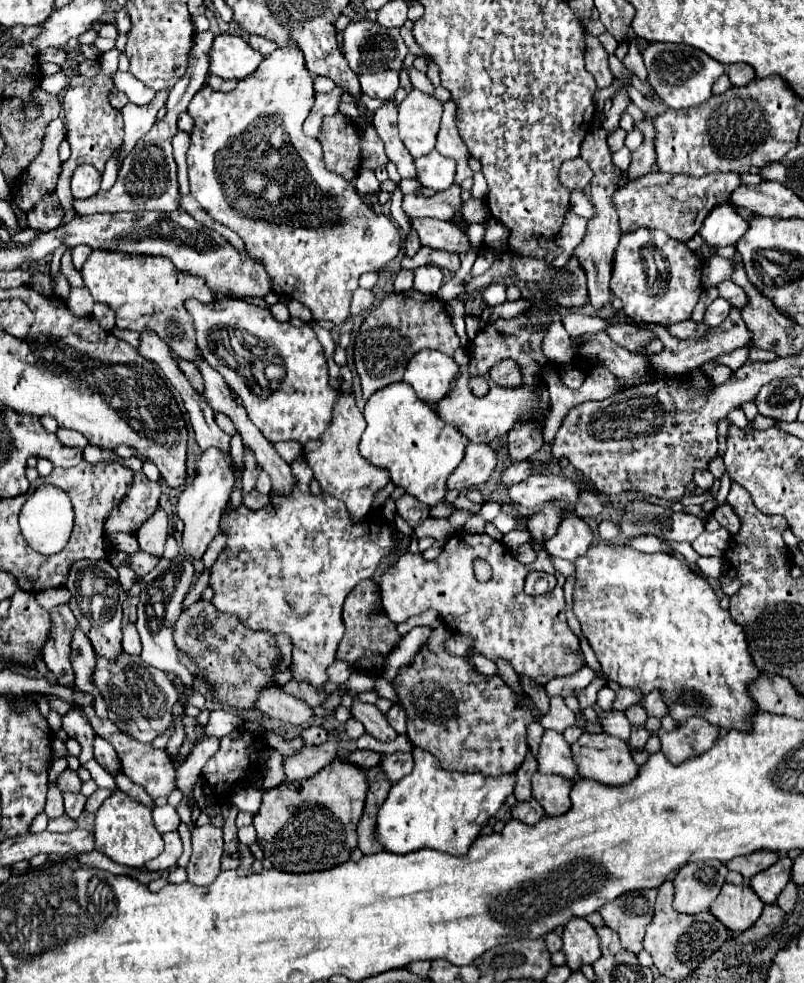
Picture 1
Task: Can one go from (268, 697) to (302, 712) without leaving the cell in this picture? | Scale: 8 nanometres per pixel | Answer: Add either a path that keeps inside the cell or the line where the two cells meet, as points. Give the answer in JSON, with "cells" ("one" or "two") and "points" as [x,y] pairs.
{"cells":"one","points":[[285,702]]}

